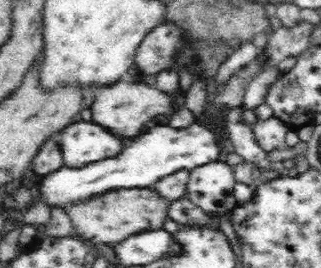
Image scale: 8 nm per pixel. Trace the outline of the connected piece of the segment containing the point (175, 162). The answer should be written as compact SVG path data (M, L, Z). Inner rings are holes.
M199 123L191 125L189 129L173 129L173 127L153 127L149 133L137 137L125 153L117 159L107 159L95 162L95 165L83 169L69 169L61 167L59 171L47 175L41 183L39 195L41 200L51 208L62 208L69 199L85 199L85 195L93 195L93 191L109 191L109 187L149 187L163 175L171 175L181 169L193 171L197 167L208 163L219 162L223 155L223 147L219 143L219 136Z

